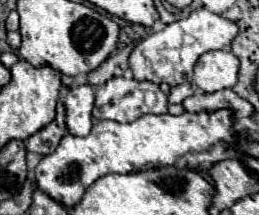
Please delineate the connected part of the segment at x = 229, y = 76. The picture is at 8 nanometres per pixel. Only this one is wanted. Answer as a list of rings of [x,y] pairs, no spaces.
[[[230,50],[206,52],[194,66],[194,84],[202,92],[232,88],[238,80],[238,58]]]

